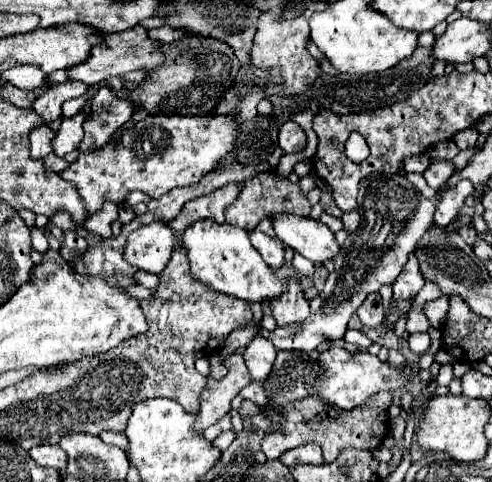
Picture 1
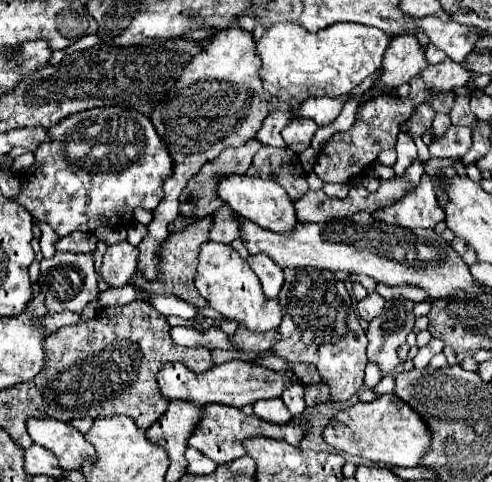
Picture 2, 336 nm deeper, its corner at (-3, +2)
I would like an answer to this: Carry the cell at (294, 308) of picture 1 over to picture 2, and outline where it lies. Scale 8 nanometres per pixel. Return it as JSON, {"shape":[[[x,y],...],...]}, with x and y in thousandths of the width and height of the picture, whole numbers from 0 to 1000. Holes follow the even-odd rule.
{"shape":[[[484,674],[484,687],[472,699],[472,707],[492,728],[541,728],[541,724],[553,724],[561,716],[561,707],[569,707],[565,695],[569,691],[561,683],[545,687],[545,691],[508,691],[504,683],[496,683],[496,674]]]}

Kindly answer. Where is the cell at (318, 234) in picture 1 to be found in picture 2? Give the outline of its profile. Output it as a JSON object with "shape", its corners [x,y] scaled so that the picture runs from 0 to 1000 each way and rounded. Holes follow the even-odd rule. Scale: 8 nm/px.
{"shape":[[[455,363],[447,371],[447,409],[496,454],[516,459],[533,475],[557,479],[557,483],[593,483],[602,475],[602,434],[585,400],[577,400],[577,388],[561,384],[561,376],[528,371],[528,367],[500,367],[500,363]]]}

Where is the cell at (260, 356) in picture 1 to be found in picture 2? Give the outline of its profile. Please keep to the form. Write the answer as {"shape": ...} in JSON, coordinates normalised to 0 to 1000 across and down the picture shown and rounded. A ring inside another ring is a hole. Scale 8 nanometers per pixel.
{"shape":[[[537,828],[537,832],[520,832],[516,836],[516,861],[533,865],[537,873],[553,873],[553,878],[581,878],[589,861],[589,853],[581,849],[581,840],[573,836],[573,828]]]}

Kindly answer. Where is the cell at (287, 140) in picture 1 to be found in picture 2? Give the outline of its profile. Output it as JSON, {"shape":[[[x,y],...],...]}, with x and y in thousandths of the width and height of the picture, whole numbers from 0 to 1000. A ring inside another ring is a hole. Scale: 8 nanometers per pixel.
{"shape":[[[602,243],[573,268],[573,284],[598,317],[614,317],[630,305],[630,293],[634,293],[634,280],[642,276],[642,268],[646,268],[646,259],[638,251]]]}

